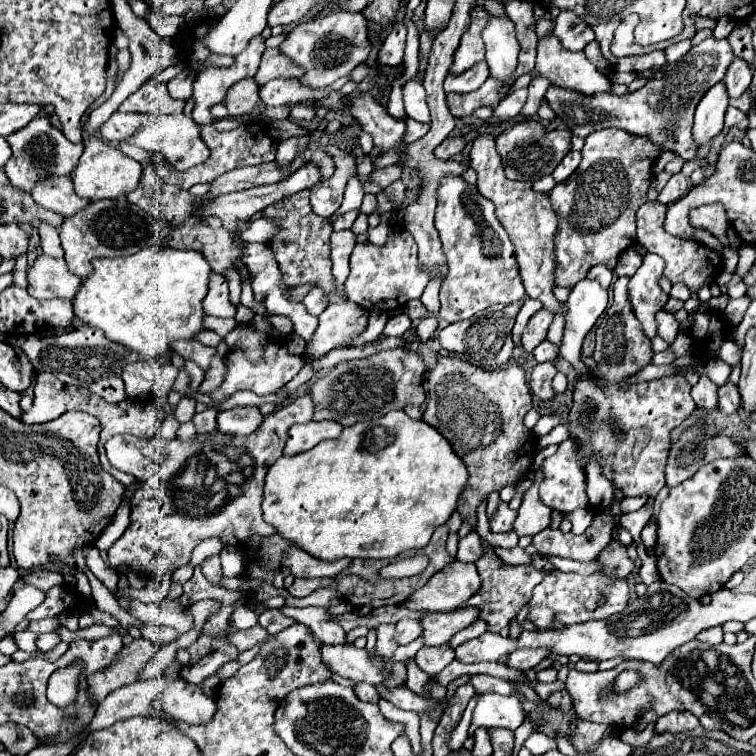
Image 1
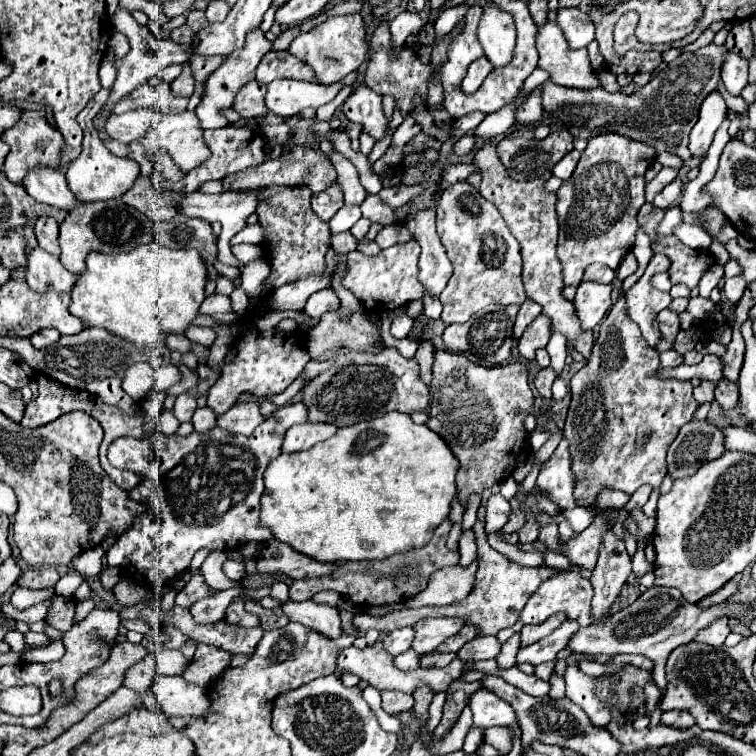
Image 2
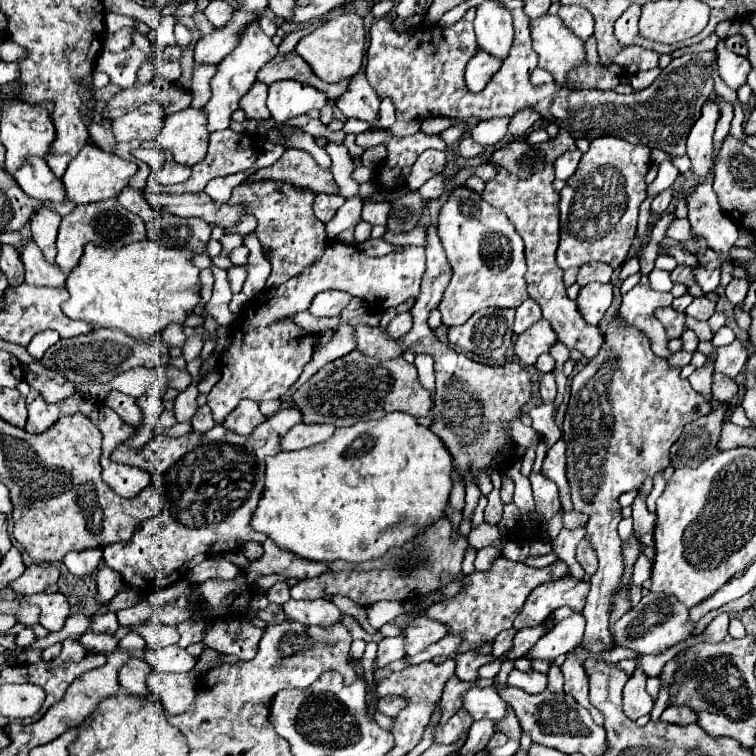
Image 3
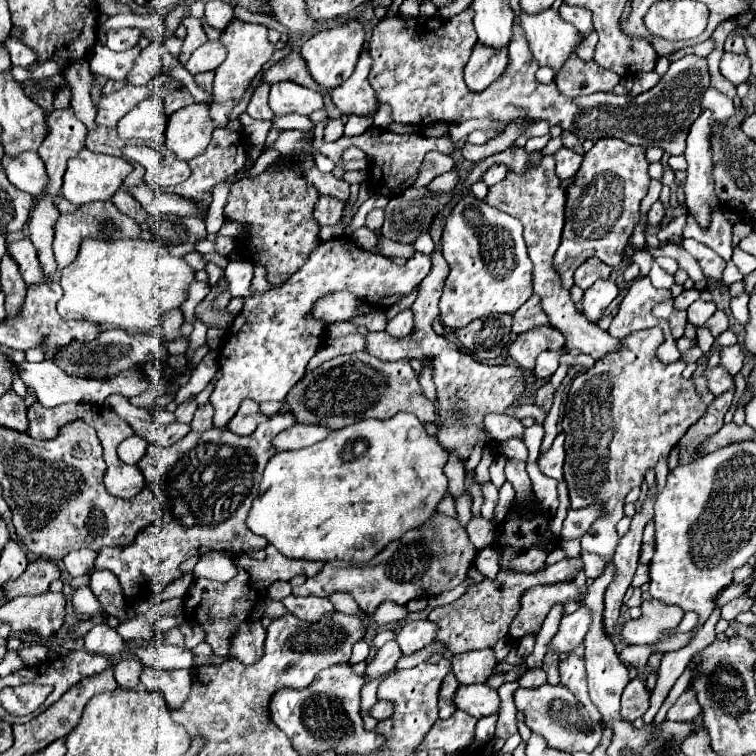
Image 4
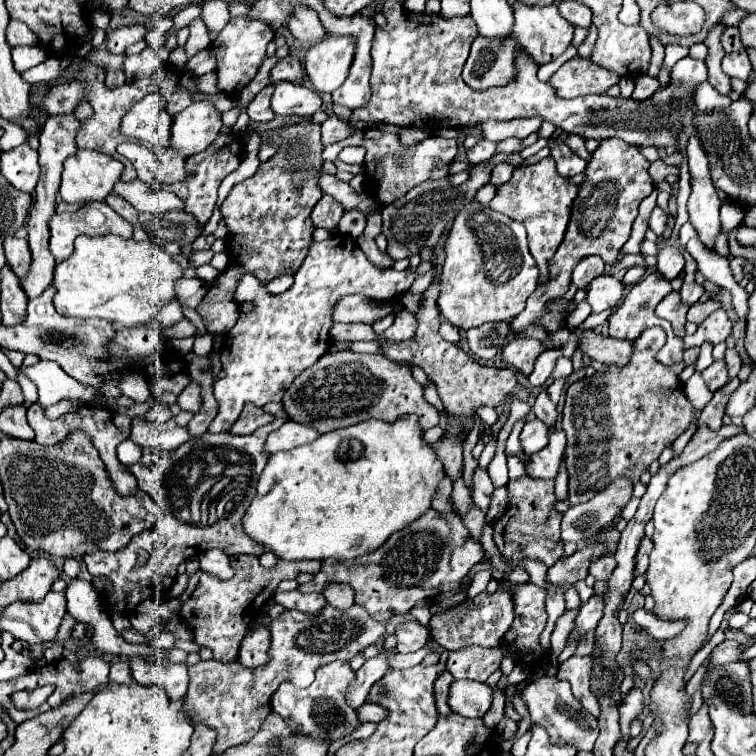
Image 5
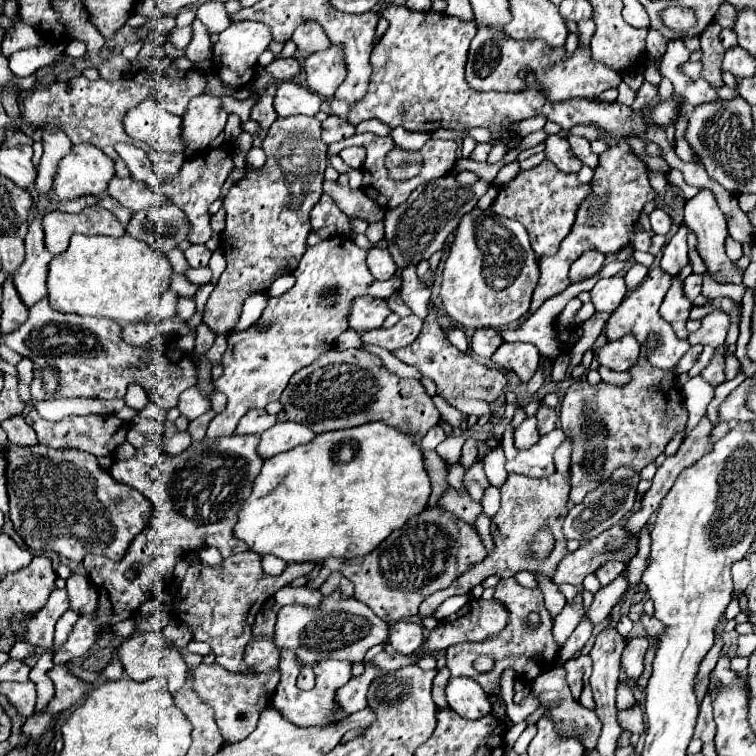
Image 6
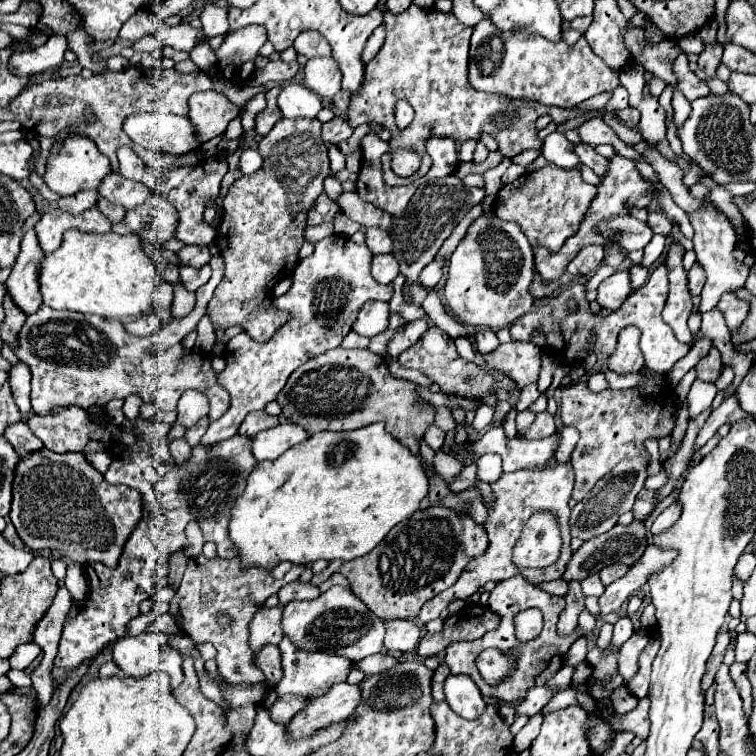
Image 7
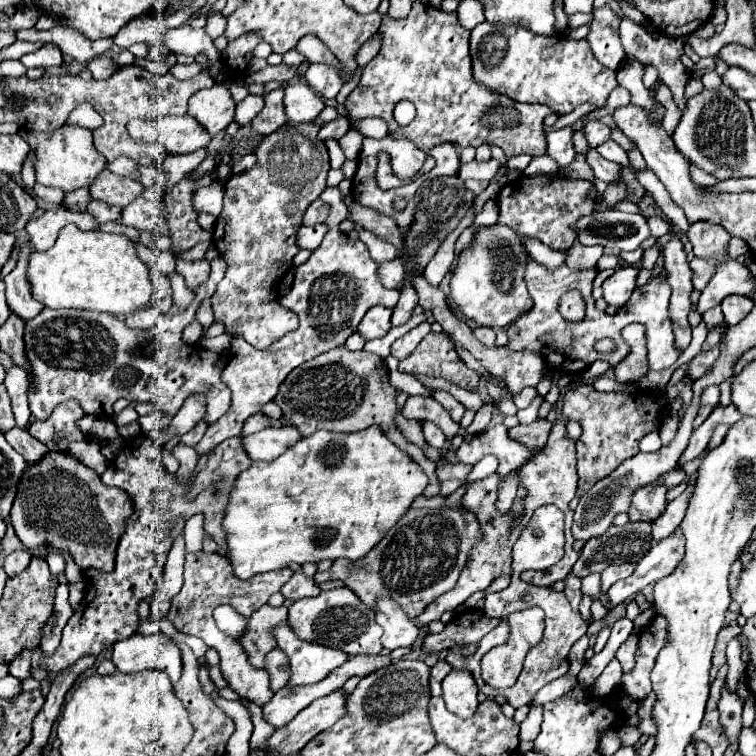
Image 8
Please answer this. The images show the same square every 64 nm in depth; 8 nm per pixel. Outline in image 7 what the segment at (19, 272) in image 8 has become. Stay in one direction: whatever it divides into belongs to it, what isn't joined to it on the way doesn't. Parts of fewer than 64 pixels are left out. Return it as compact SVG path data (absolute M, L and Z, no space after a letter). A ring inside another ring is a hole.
M26 232L20 244L20 254L16 258L12 274L6 280L6 288L12 302L20 310L28 312L28 316L36 312L36 308L40 308L42 304L40 286L38 286L38 264L42 258L44 258L44 252L38 246L36 232Z

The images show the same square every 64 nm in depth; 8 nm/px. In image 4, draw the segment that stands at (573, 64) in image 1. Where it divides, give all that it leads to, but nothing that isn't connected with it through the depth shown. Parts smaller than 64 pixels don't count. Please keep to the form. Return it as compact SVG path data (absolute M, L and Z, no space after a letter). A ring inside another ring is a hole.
M548 8L538 14L520 12L520 26L524 28L528 48L540 66L550 66L556 72L564 66L570 54L576 52L580 36L572 24L560 18L558 10Z

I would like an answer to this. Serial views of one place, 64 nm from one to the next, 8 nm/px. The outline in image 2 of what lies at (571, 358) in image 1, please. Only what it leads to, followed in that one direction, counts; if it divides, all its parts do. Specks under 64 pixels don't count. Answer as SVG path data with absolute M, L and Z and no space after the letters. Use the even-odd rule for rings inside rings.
M582 282L578 286L574 306L576 306L576 314L578 314L584 330L592 330L604 318L604 314L610 310L610 306L612 306L610 292L612 292L610 284Z

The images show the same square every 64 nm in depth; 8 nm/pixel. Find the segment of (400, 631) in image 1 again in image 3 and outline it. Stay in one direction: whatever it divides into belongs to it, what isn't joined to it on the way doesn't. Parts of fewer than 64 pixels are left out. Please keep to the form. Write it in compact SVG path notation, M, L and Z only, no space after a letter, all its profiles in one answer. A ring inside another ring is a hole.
M404 636L396 638L384 638L378 644L378 656L376 656L376 668L386 668L394 660L400 660L404 656Z

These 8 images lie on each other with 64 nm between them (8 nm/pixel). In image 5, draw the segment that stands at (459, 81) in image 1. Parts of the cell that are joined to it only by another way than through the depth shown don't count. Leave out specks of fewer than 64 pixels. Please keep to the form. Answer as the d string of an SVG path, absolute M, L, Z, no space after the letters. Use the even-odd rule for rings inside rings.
M478 36L472 42L464 66L464 82L474 90L488 90L516 80L516 58L522 48L512 36L508 40L488 40Z

